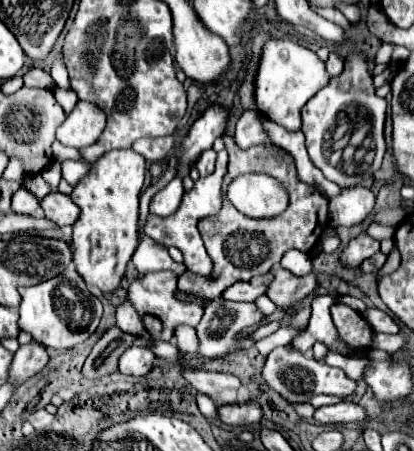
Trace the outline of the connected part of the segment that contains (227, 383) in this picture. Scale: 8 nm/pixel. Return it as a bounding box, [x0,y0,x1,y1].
[182,357,240,405]

